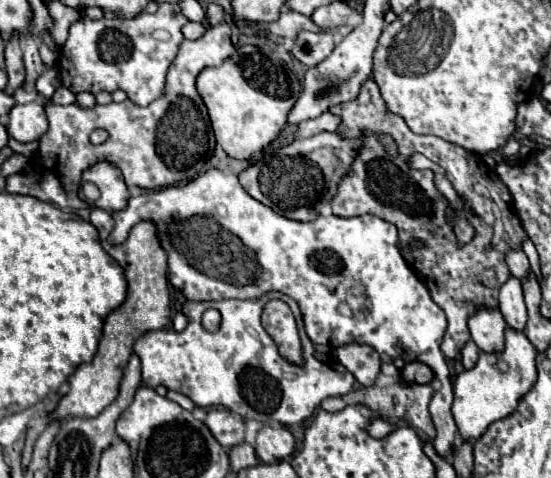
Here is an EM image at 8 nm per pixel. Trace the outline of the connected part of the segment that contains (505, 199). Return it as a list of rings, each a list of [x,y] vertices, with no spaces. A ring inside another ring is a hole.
[[[369,78],[355,100],[343,102],[329,108],[331,114],[341,118],[339,136],[343,138],[359,138],[363,136],[363,144],[357,148],[357,156],[351,164],[351,170],[339,182],[337,194],[333,198],[333,214],[337,216],[361,216],[361,214],[375,214],[387,222],[393,222],[399,230],[401,240],[401,254],[405,262],[413,268],[413,272],[423,280],[431,298],[445,310],[447,314],[447,332],[441,344],[441,352],[447,358],[459,358],[463,344],[469,340],[467,318],[479,304],[495,306],[501,284],[509,278],[509,268],[505,262],[505,254],[513,248],[521,248],[523,240],[527,238],[521,220],[515,216],[511,194],[507,186],[499,180],[499,176],[487,168],[475,152],[469,152],[457,144],[445,142],[437,136],[419,136],[409,130],[401,116],[393,116],[385,112],[385,102],[379,94],[379,86]],[[381,134],[393,138],[397,146],[397,156],[387,154],[381,146]],[[411,154],[425,154],[429,160],[435,160],[451,180],[453,188],[457,190],[459,198],[465,202],[463,208],[467,210],[467,220],[475,228],[475,236],[469,244],[461,244],[453,232],[453,224],[449,222],[449,204],[445,196],[435,188],[435,174],[431,170],[413,170],[407,160]],[[473,184],[483,184],[489,188],[493,202],[503,210],[503,224],[505,232],[501,242],[491,250],[485,252],[493,236],[493,212],[491,202],[473,192]],[[491,228],[491,234],[489,234]],[[415,240],[421,242],[421,248],[413,246]]]

